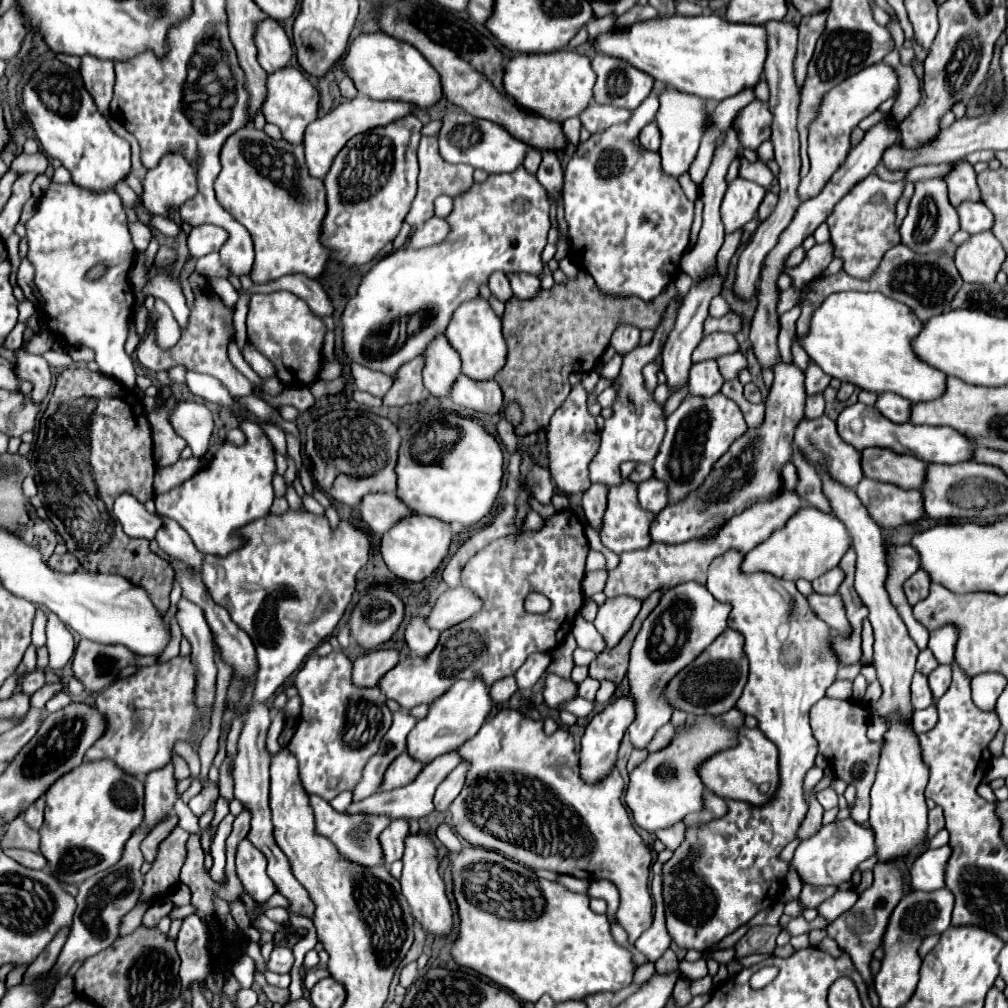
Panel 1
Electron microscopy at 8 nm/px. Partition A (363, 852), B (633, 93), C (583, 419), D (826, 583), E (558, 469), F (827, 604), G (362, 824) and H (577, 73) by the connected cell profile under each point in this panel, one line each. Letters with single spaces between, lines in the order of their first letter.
A G
B
C E
D
F
H

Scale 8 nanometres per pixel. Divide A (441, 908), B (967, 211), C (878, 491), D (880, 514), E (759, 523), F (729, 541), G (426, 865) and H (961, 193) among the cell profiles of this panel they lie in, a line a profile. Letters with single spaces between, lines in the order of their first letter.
A G
B
C D
E F
H

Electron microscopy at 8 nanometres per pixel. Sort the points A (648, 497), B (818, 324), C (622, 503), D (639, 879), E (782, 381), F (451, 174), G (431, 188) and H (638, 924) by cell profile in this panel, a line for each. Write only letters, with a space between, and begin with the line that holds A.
A
B
C
D H
E
F G

